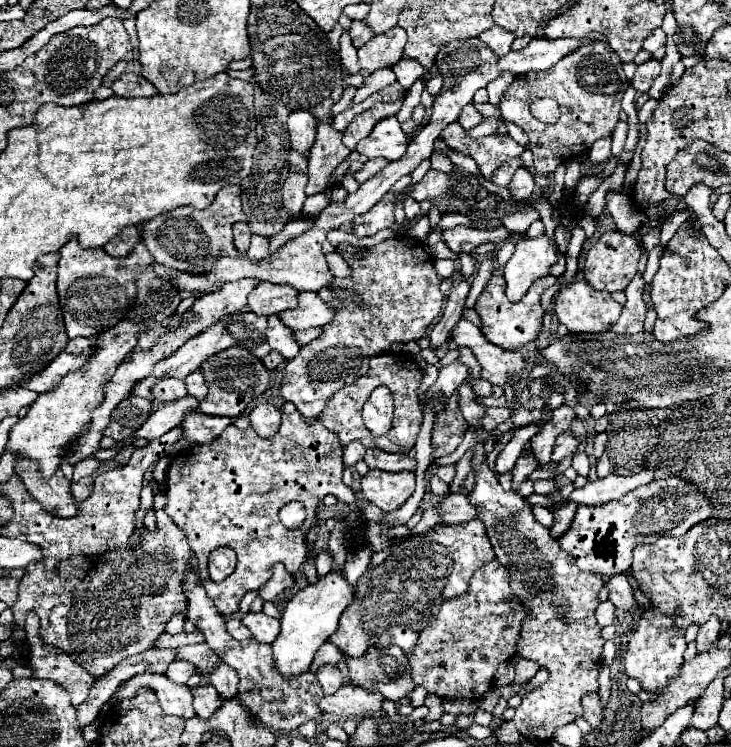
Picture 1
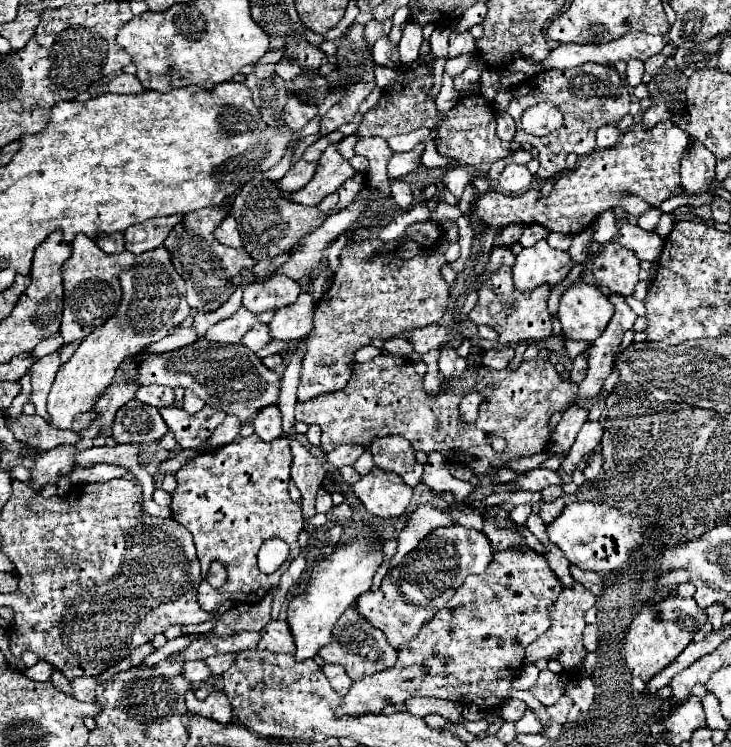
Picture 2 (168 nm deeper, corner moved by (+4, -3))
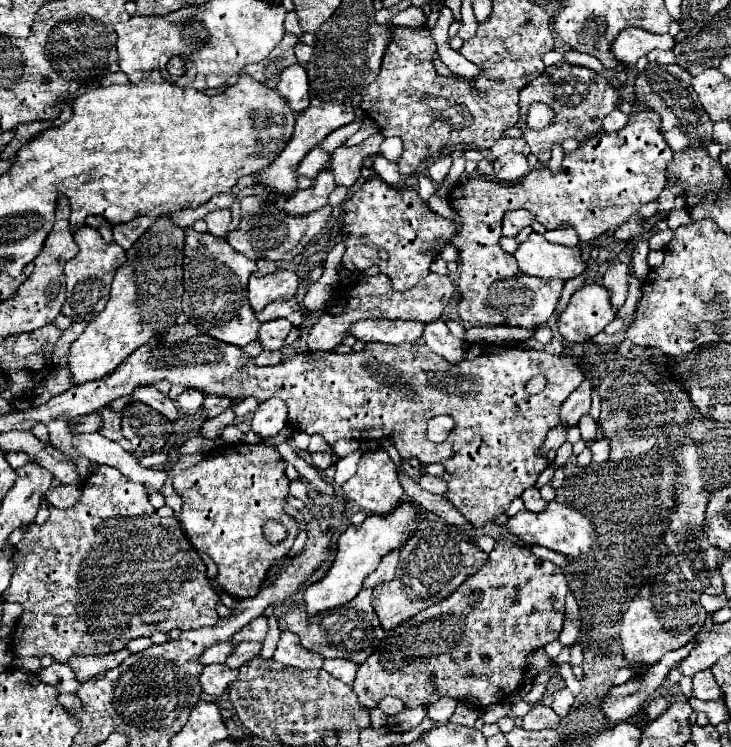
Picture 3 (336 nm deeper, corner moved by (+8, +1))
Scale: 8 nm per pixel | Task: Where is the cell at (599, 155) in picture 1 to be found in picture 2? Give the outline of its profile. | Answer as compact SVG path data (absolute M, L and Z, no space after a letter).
M603 125L597 131L597 147L599 149L607 149L607 147L615 145L615 141L619 139L619 135L621 135L621 131L615 125Z

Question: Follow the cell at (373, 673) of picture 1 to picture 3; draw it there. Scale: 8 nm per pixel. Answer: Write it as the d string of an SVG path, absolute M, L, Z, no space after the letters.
M361 589L355 599L351 599L347 605L341 605L339 609L331 609L331 613L317 613L311 619L311 625L307 625L303 607L297 607L279 619L279 629L291 629L301 637L305 649L319 653L321 657L341 657L357 665L361 665L385 637L385 631L371 607L371 589Z

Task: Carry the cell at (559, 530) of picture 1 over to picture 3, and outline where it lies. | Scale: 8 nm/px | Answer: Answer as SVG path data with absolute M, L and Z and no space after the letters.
M537 487L525 491L525 493L521 495L521 499L523 499L525 507L527 507L529 511L533 511L533 513L535 513L535 511L543 511L543 509L547 509L547 505L549 505L549 501L545 501L545 499L539 495L539 489L537 489Z

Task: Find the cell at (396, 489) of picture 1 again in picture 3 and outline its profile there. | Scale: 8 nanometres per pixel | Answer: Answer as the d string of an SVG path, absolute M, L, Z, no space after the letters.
M377 449L377 451L367 451L363 453L361 461L359 461L359 469L357 473L343 483L343 491L347 493L347 497L351 501L355 501L365 513L375 513L375 515L385 515L391 513L399 501L403 499L405 491L397 479L397 467L393 463L393 459L389 457L387 451Z

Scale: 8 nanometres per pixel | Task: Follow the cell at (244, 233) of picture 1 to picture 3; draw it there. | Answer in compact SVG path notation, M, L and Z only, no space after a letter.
M229 209L211 211L209 215L205 215L205 223L207 223L211 235L225 237L229 231L229 225L231 225L231 211Z

